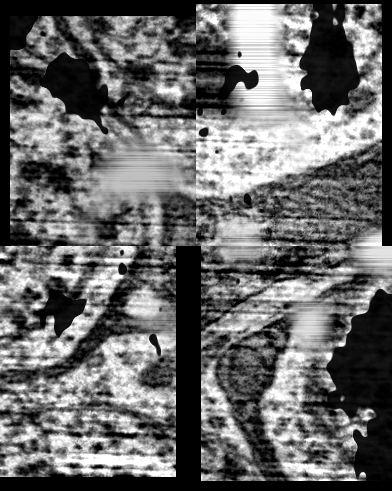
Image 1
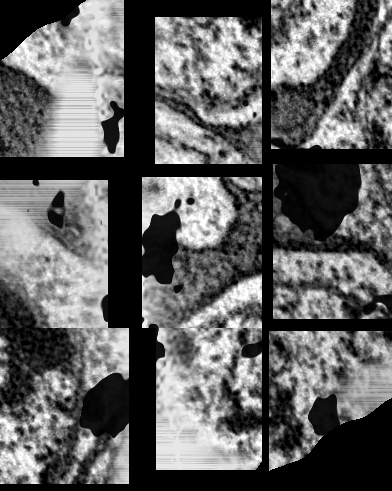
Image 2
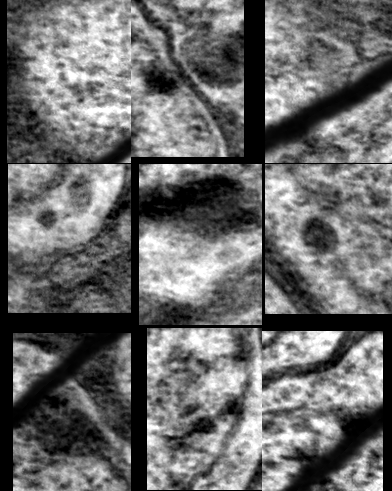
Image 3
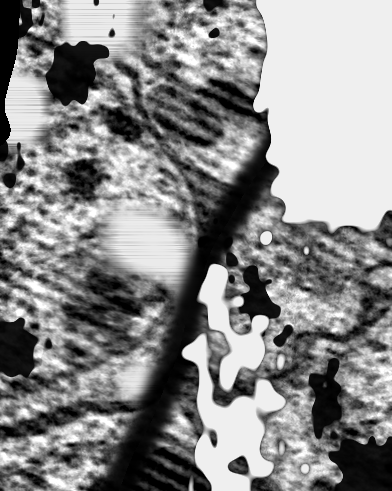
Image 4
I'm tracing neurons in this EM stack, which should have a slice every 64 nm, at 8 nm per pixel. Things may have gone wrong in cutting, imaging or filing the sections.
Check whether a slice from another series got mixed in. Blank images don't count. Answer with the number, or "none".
none

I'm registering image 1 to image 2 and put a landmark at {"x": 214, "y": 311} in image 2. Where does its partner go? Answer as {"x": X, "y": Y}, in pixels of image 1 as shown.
{"x": 154, "y": 240}

